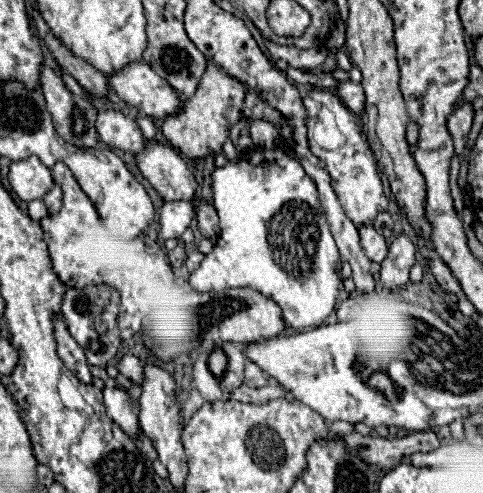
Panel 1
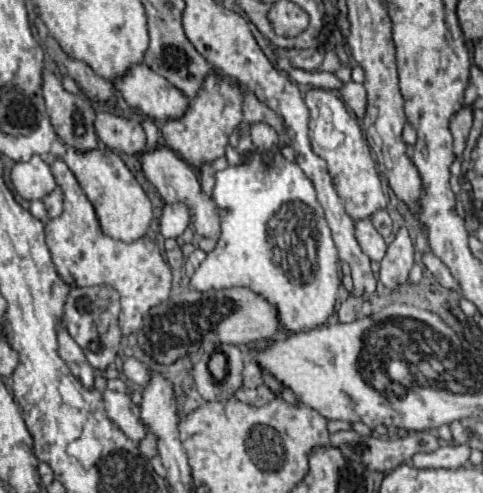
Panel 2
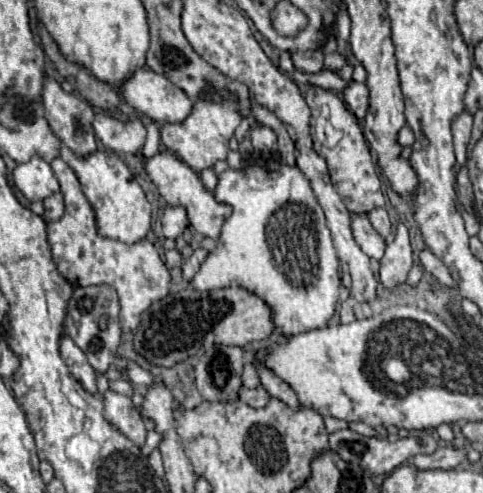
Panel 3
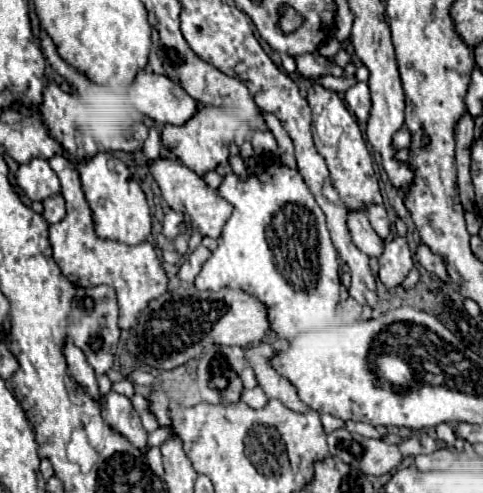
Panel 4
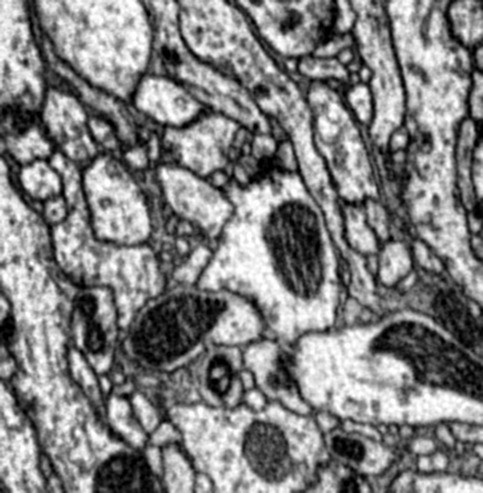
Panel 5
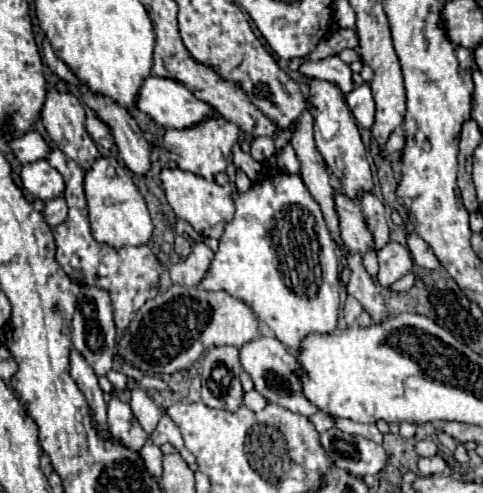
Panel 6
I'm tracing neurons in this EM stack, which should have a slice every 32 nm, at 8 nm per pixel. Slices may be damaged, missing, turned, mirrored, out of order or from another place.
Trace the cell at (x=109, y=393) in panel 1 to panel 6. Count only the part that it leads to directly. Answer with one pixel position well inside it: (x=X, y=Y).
(x=124, y=427)

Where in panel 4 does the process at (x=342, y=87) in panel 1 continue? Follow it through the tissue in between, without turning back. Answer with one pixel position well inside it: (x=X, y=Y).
(x=358, y=97)

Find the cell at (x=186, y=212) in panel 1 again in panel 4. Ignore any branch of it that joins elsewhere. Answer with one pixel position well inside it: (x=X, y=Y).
(x=174, y=221)

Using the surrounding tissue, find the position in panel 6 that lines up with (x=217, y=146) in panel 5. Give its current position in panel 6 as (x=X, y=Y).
(x=217, y=146)

